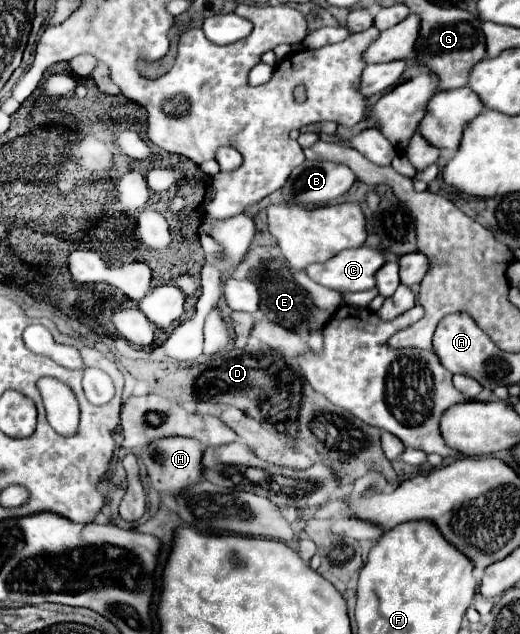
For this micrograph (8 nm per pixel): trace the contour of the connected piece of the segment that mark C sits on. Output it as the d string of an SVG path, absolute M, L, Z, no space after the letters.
M357 247L343 249L327 263L307 265L307 275L335 291L365 291L375 287L375 273L385 265L379 249Z

